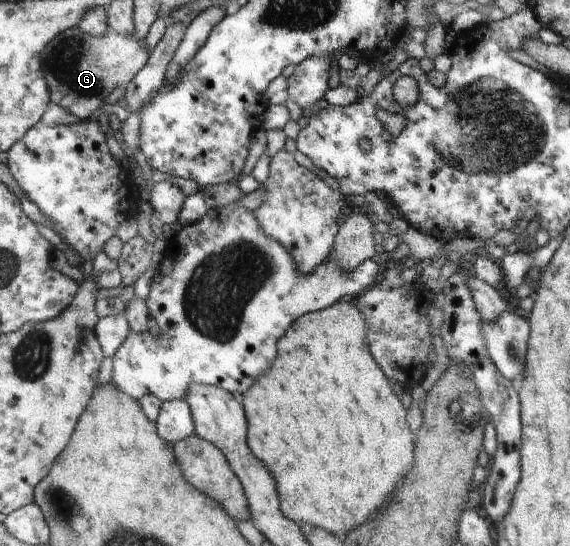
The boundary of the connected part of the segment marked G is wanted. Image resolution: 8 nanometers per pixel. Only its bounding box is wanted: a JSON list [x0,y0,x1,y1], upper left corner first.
[41,26,151,121]

